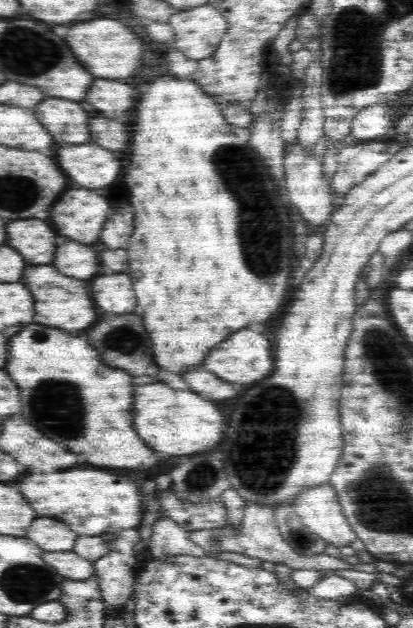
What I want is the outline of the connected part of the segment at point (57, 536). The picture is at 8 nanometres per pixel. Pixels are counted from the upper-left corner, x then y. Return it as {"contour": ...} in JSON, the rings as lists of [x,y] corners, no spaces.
{"contour":[[[39,517],[33,521],[33,527],[27,531],[26,537],[42,551],[53,553],[72,551],[78,535],[61,521],[55,521],[51,517]]]}

